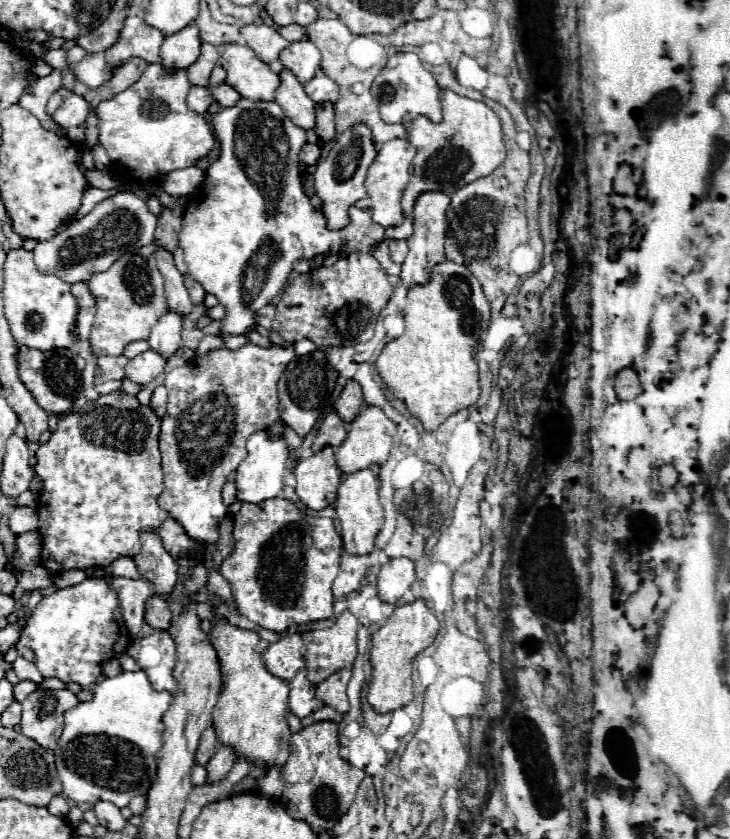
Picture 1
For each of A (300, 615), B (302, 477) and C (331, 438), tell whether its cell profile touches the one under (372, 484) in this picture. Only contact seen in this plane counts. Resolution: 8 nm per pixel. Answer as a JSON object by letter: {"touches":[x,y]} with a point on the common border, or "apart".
{"A":{"touches":[339,532]},"B":{"touches":[337,489]},"C":"apart"}

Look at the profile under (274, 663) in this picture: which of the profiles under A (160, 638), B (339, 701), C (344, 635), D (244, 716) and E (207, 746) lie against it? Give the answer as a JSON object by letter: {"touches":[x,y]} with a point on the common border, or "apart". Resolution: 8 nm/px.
{"A":"apart","B":"apart","C":{"touches":[305,651]},"D":{"touches":[270,672]},"E":"apart"}

